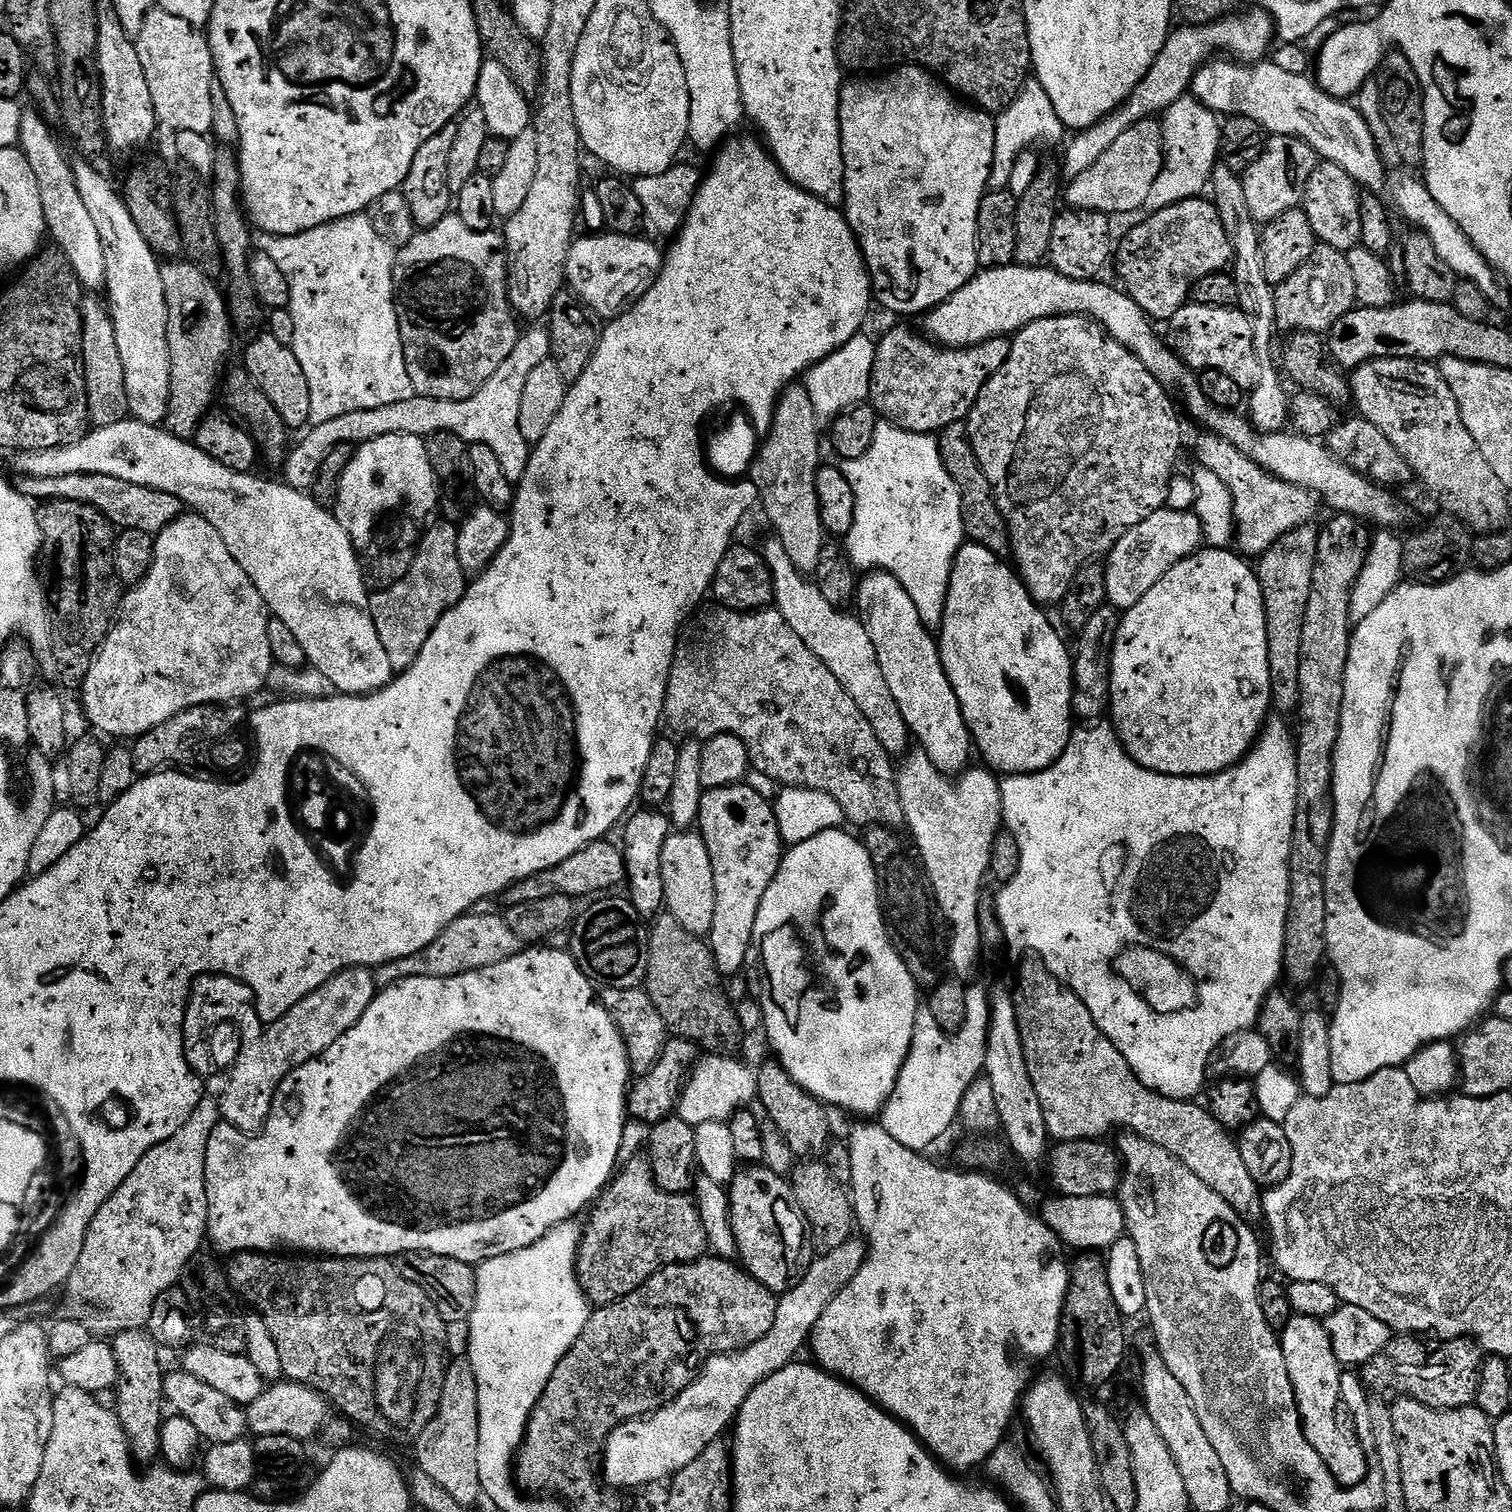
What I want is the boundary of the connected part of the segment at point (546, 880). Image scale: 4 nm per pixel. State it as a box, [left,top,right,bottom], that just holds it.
[502,838,626,906]

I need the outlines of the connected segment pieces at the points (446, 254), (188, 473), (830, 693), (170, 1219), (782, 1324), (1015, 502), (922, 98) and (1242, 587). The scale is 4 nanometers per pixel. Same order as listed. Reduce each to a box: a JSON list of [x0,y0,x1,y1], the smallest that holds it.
[[392,214,522,400],[18,418,394,696],[663,607,904,829],[64,1098,221,1338],[603,1238,866,1490],[966,316,1180,606],[840,64,995,317],[1110,547,1272,776]]

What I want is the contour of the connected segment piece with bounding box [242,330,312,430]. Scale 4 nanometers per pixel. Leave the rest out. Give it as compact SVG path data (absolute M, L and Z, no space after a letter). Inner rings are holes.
M267 330L261 331L261 336L256 336L249 342L248 349L244 352L242 367L248 371L250 378L254 378L254 382L258 382L258 386L262 386L262 394L266 394L270 402L274 402L274 410L282 414L282 422L288 429L304 430L309 427L312 419L310 386L306 383L306 373L291 346L278 342L278 338L274 338L274 334Z

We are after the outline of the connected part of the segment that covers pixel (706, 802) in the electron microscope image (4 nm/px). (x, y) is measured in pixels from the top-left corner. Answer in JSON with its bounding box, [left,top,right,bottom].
[698,782,786,978]

